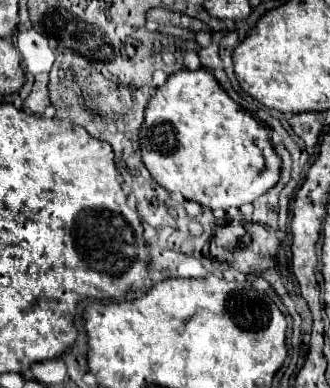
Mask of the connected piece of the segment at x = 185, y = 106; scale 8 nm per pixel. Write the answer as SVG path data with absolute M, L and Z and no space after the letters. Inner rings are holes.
M176 70L168 76L164 86L158 86L146 106L146 118L140 128L142 162L150 170L152 178L168 192L180 192L186 200L198 202L208 208L228 210L232 206L254 202L266 194L280 180L280 158L274 152L266 128L258 124L250 114L224 92L212 72L200 70Z

